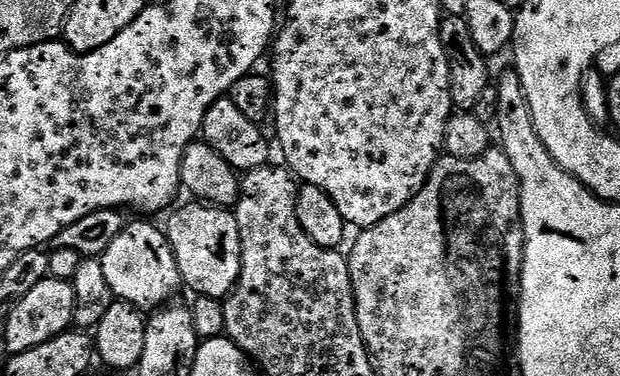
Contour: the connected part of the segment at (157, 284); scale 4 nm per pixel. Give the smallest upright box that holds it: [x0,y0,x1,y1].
[99,222,183,309]

